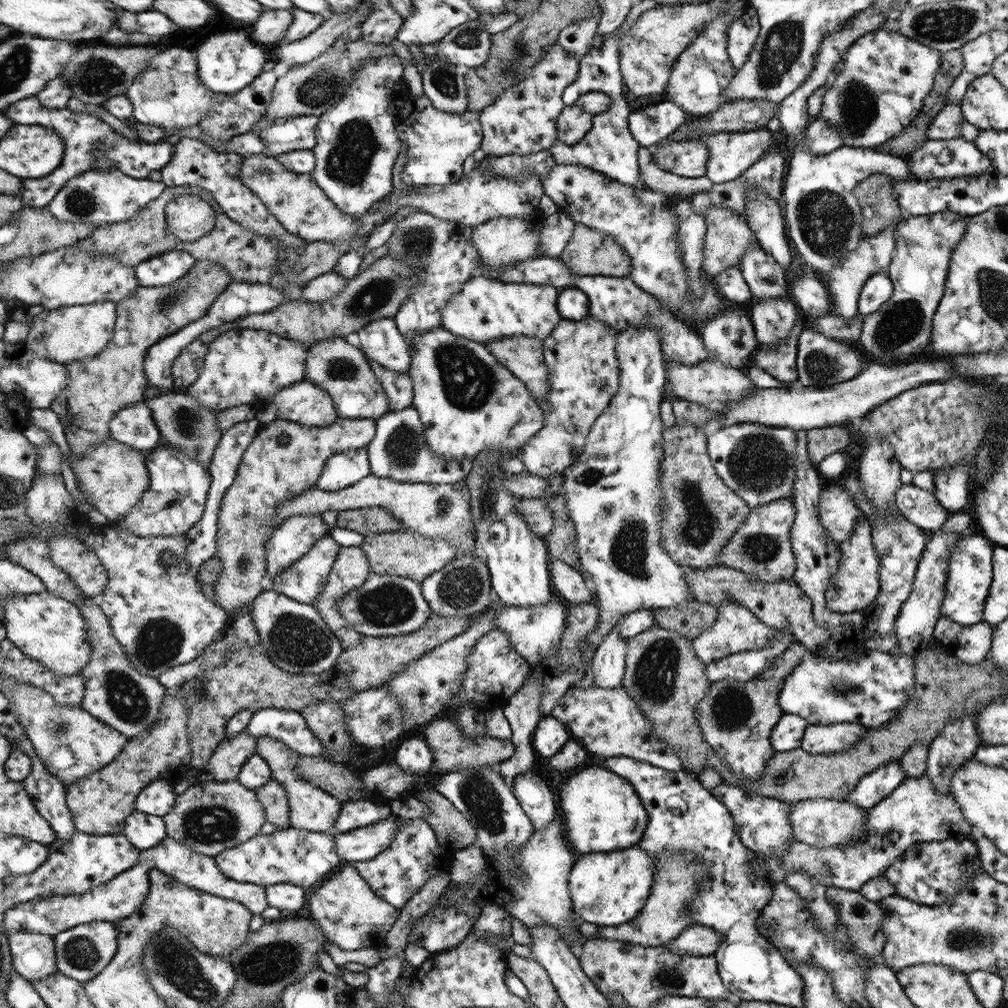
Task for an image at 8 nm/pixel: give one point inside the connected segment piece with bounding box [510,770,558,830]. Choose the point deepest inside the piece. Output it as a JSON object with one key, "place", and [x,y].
{"place":[535,797]}

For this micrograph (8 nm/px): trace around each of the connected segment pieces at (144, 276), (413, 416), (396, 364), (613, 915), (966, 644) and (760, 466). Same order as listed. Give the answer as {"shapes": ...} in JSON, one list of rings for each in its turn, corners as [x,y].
{"shapes":[[[[174,249],[138,264],[134,271],[142,287],[166,286],[183,279],[196,265],[192,254]]],[[[413,406],[398,412],[390,411],[376,420],[376,436],[368,446],[371,474],[380,478],[393,478],[402,482],[426,484],[454,484],[462,481],[473,468],[470,456],[463,461],[445,462],[429,450],[425,441],[425,425]]],[[[379,318],[364,325],[357,332],[357,338],[358,346],[369,360],[399,373],[409,372],[412,346],[402,336],[393,318]]],[[[638,846],[608,852],[608,854],[580,855],[570,873],[570,891],[573,910],[581,922],[602,926],[618,926],[636,917],[646,900],[652,895],[654,858]]],[[[942,615],[934,630],[934,639],[942,647],[954,651],[954,655],[961,658],[962,662],[974,665],[985,660],[990,652],[993,628],[994,626],[983,621],[973,628],[960,625]]],[[[735,423],[707,436],[707,453],[716,474],[751,507],[788,498],[798,477],[796,435],[788,427],[764,426],[762,423]]]]}

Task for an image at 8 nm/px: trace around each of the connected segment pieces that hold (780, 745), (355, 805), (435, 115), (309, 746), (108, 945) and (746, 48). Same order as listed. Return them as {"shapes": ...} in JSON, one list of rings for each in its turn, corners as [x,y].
{"shapes":[[[[783,713],[772,732],[774,751],[782,753],[800,749],[809,721],[801,715]]],[[[360,798],[342,805],[340,816],[335,822],[335,835],[370,826],[392,815],[389,802],[365,801]]],[[[425,94],[403,102],[396,120],[398,138],[407,148],[401,177],[410,187],[450,185],[458,182],[465,172],[465,162],[480,149],[484,138],[480,119],[472,111],[454,114],[438,110]]],[[[267,708],[257,710],[247,724],[246,731],[254,738],[270,736],[283,742],[300,756],[324,757],[324,747],[308,728],[299,711]]],[[[89,922],[64,930],[54,937],[57,969],[78,982],[93,980],[117,954],[119,930],[113,922]]],[[[748,8],[746,12],[741,16],[733,20],[733,23],[729,24],[729,34],[727,38],[727,53],[730,62],[733,63],[735,70],[742,68],[744,63],[748,60],[748,55],[756,44],[759,35],[759,20],[755,8]]]]}

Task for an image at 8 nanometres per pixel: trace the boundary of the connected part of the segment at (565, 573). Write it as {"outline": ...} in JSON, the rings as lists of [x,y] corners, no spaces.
{"outline":[[[554,559],[550,572],[553,574],[555,590],[562,595],[562,598],[566,598],[568,604],[580,605],[593,602],[592,591],[586,586],[585,579],[568,562]]]}

